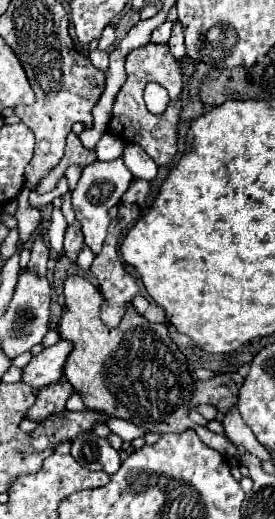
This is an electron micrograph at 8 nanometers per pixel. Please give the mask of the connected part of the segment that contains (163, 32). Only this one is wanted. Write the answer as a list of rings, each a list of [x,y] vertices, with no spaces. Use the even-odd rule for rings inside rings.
[[[166,19],[160,27],[156,27],[156,29],[152,31],[150,41],[152,41],[152,43],[166,43],[166,41],[170,39],[170,31],[172,31],[172,21]]]

